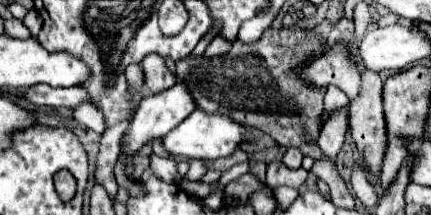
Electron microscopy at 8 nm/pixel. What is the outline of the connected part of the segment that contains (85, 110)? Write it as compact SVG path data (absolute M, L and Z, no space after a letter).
M81 104L81 106L77 106L77 108L73 110L73 114L75 114L75 120L77 120L79 124L83 124L85 128L91 128L91 130L97 132L97 134L103 134L103 132L107 130L103 112L99 112L93 104Z

